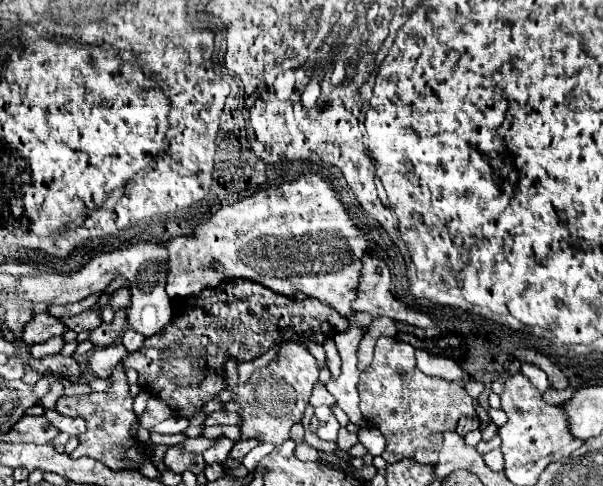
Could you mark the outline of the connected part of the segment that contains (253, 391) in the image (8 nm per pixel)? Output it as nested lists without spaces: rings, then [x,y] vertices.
[[[285,342],[281,346],[279,358],[269,366],[257,370],[243,388],[237,388],[237,366],[239,364],[235,360],[227,362],[225,380],[227,388],[235,392],[235,400],[241,404],[241,438],[255,438],[259,442],[281,446],[285,440],[289,440],[291,426],[295,422],[301,422],[303,412],[309,404],[311,390],[319,380],[317,360],[301,342]]]

